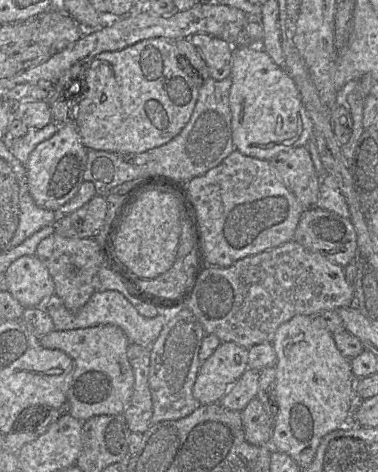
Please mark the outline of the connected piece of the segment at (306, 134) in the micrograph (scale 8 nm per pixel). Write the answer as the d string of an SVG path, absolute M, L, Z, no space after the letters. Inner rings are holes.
M262 42L259 46L233 47L230 77L232 80L232 85L229 92L229 105L232 120L232 141L237 151L249 157L254 157L262 160L271 160L274 156L282 151L295 149L300 146L307 146L309 140L312 139L313 124L310 117L306 113L298 88L288 72L284 68L281 68L280 66L275 64L270 56L264 51L264 49L262 49Z

